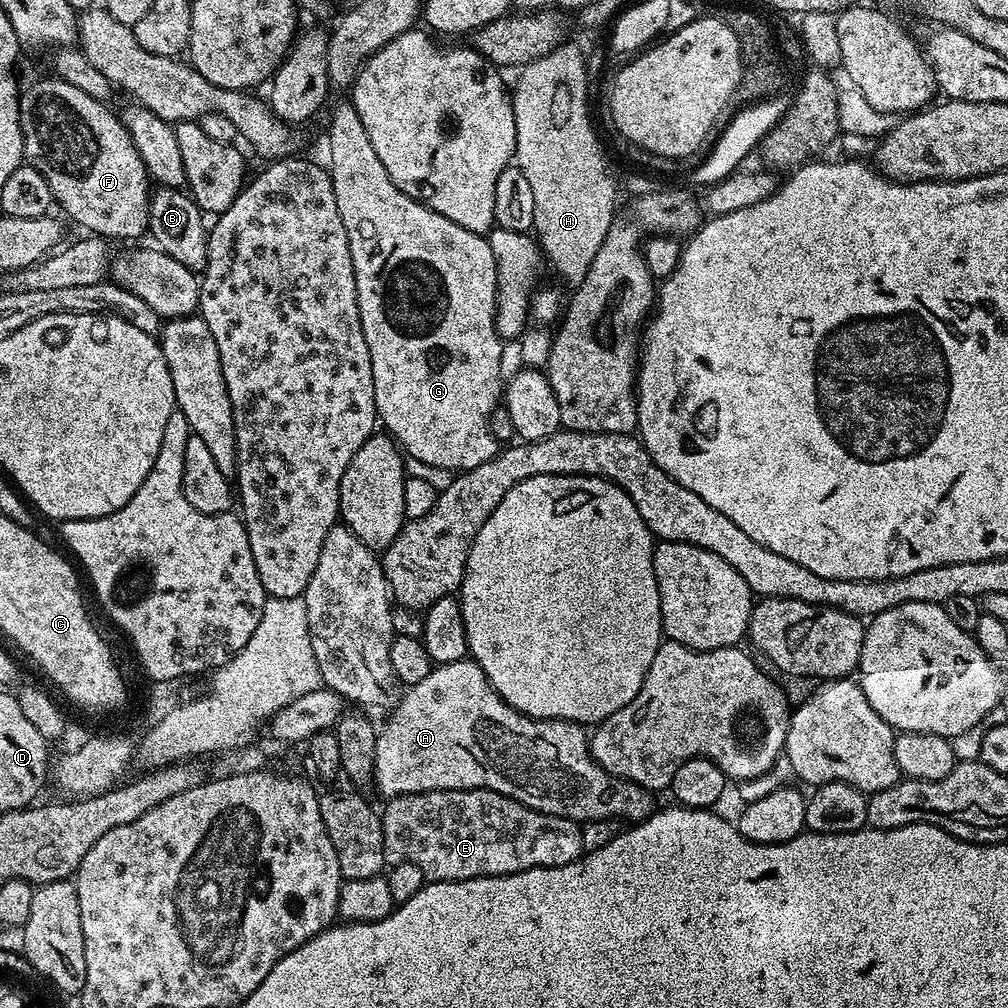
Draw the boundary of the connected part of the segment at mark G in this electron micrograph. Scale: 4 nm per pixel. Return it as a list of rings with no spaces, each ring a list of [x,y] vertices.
[[[344,98],[341,104],[332,108],[332,117],[328,120],[328,173],[332,175],[334,199],[338,201],[338,214],[342,214],[342,226],[346,226],[346,238],[350,242],[350,258],[354,262],[354,282],[358,290],[358,310],[362,318],[362,334],[366,334],[366,346],[370,346],[370,366],[374,370],[374,402],[376,414],[381,425],[386,427],[387,435],[407,455],[416,459],[417,465],[425,464],[428,468],[445,468],[448,474],[468,472],[474,466],[482,466],[482,462],[490,462],[500,451],[501,441],[496,440],[488,429],[491,412],[502,400],[502,376],[500,367],[504,364],[505,341],[496,332],[496,294],[498,270],[495,262],[495,251],[490,248],[487,235],[471,232],[458,222],[450,222],[433,208],[425,206],[421,201],[410,198],[394,186],[390,174],[386,174],[386,166],[378,154],[374,154],[374,146],[370,146],[370,134],[366,134],[366,126],[362,126],[362,118],[358,118],[358,110],[351,99]]]

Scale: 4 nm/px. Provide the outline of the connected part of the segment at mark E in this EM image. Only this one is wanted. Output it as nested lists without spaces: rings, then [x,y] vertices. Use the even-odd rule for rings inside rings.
[[[485,788],[434,790],[393,796],[382,808],[384,854],[389,865],[414,862],[425,881],[509,876],[531,868],[561,868],[583,856],[582,827],[575,820],[534,810],[501,792]]]

